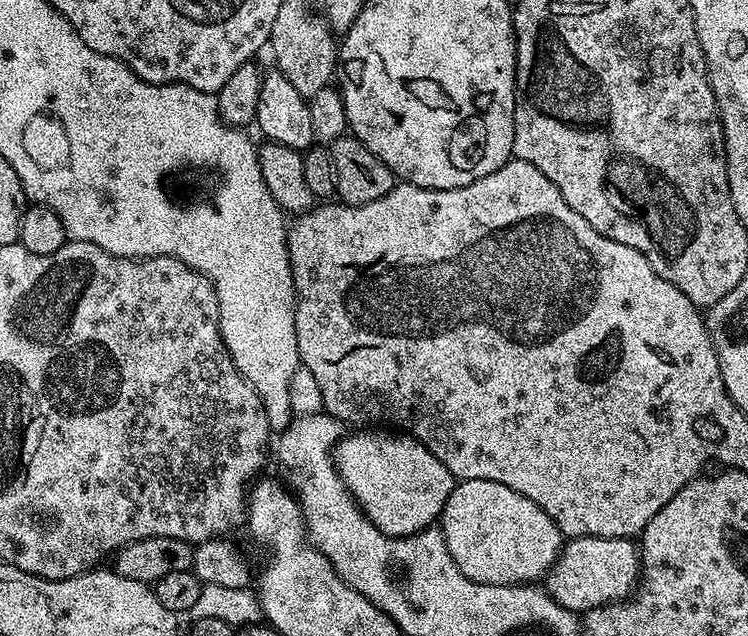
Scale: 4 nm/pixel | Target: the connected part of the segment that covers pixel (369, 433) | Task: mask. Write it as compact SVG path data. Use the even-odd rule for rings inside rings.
M356 430L351 434L345 434L340 437L338 447L334 452L334 459L336 462L336 469L342 478L342 482L348 487L348 493L355 498L357 506L364 511L364 516L370 522L374 522L374 526L378 526L378 530L387 536L409 536L415 532L420 532L423 528L433 527L439 521L443 514L443 506L446 504L454 485L454 477L450 474L450 470L446 470L446 466L442 462L438 462L438 458L434 458L434 454L430 451L424 443L416 440L414 437L405 434L400 430Z

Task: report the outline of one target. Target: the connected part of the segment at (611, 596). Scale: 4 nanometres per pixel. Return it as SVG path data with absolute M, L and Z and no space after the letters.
M577 536L563 545L560 556L546 576L546 591L562 607L583 614L591 608L628 599L639 579L640 549L635 539Z

